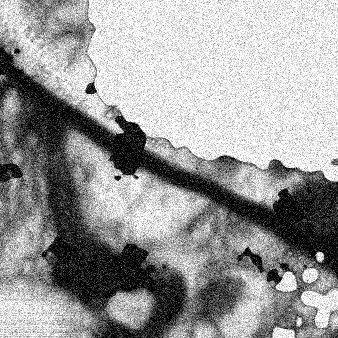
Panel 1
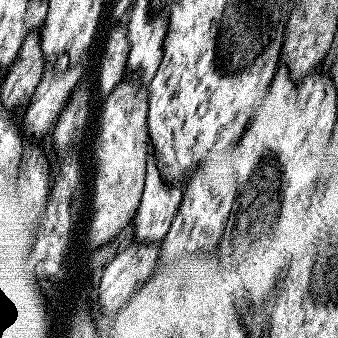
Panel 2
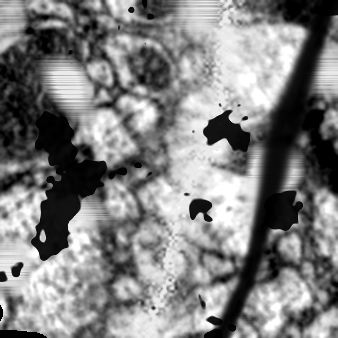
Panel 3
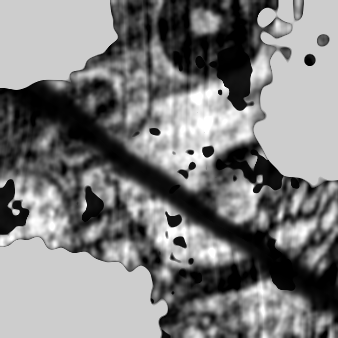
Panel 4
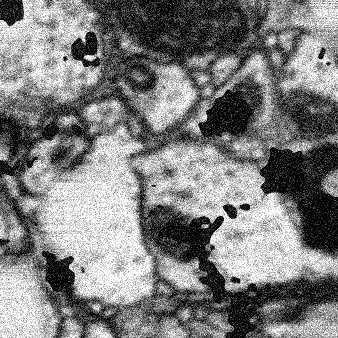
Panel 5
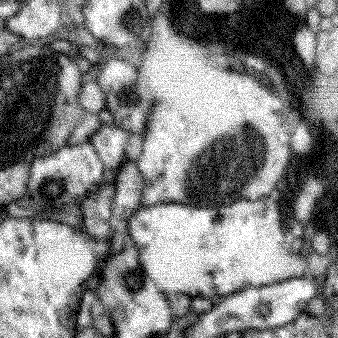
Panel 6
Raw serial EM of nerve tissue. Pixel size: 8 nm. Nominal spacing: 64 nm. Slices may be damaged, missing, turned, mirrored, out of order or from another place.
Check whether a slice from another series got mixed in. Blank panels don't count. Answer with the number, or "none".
2

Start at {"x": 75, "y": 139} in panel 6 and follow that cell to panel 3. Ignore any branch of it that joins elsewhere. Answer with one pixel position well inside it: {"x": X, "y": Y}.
{"x": 104, "y": 97}

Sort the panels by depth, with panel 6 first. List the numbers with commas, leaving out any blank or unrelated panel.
6, 1, 3, 5, 4

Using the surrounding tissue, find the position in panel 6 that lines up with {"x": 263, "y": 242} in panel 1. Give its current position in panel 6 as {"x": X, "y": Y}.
{"x": 101, "y": 67}

